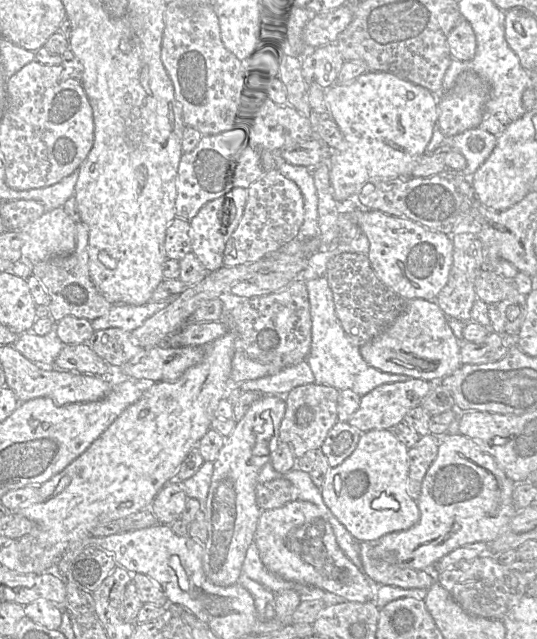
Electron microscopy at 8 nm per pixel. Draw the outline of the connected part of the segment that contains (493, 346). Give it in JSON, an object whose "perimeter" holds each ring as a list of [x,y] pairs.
{"perimeter":[[[491,332],[481,343],[462,342],[460,357],[463,364],[486,364],[499,361],[511,348],[518,346],[518,333]]]}

